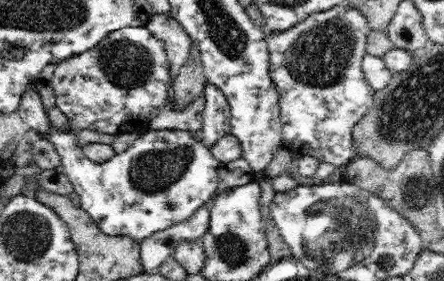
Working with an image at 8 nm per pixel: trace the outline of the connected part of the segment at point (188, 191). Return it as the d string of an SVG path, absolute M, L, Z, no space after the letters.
M35 81L26 87L17 107L19 116L55 147L60 165L71 181L73 191L80 197L81 209L90 214L104 233L110 236L128 236L139 241L188 219L207 202L212 202L217 194L218 171L222 163L215 158L210 148L202 144L197 134L176 129L151 130L135 139L124 152L115 153L112 159L97 164L84 155L82 148L76 144L75 135L67 134L64 130L54 130L50 126L38 93L40 85Z

